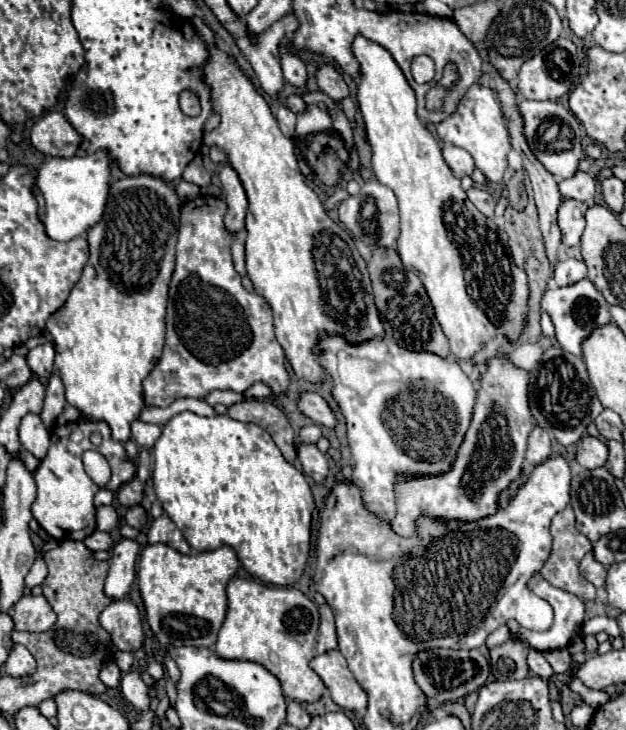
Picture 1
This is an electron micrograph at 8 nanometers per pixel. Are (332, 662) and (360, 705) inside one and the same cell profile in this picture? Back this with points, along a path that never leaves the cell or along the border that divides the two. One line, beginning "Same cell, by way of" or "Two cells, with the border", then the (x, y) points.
Same cell, by way of (345, 683)

